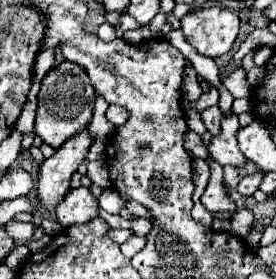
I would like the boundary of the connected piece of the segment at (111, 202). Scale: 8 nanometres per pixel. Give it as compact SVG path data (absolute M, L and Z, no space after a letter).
M108 188L100 198L98 198L98 204L102 210L106 210L108 214L120 214L120 210L126 206L124 200L120 198L118 192L114 192L112 188Z

